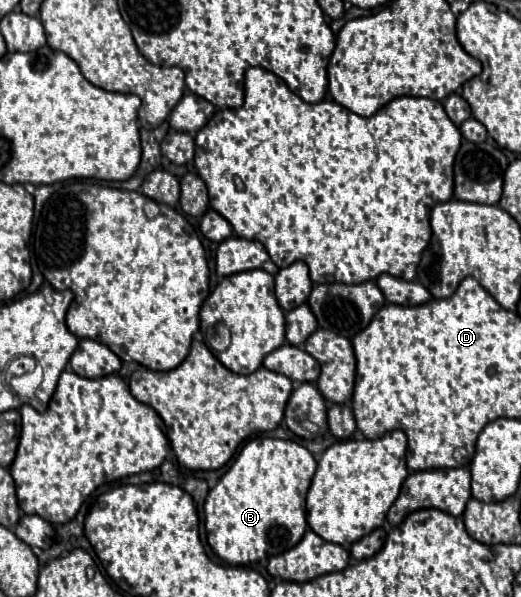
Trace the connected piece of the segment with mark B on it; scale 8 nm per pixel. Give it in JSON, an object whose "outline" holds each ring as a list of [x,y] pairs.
{"outline":[[[252,438],[244,444],[220,482],[208,492],[204,514],[210,548],[228,564],[252,564],[294,548],[306,532],[306,492],[316,472],[312,454],[278,438]]]}

